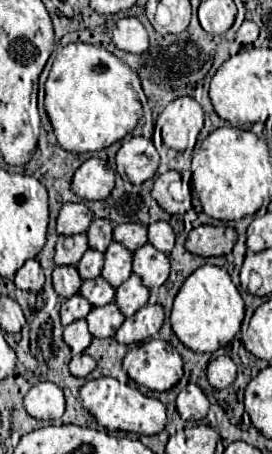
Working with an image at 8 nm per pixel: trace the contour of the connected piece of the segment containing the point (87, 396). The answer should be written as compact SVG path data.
M115 378L89 380L81 388L81 398L85 410L89 410L95 420L107 430L121 430L133 434L159 434L167 424L167 408L157 400L141 394L137 388L121 384Z

